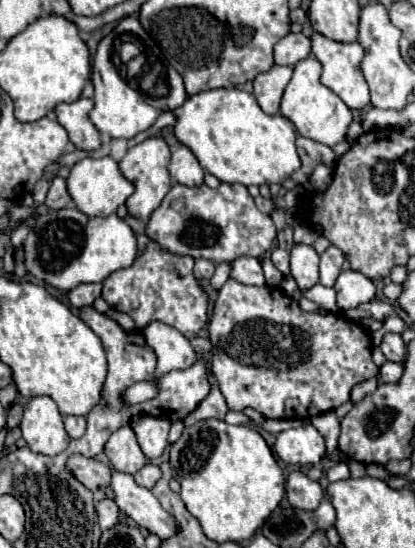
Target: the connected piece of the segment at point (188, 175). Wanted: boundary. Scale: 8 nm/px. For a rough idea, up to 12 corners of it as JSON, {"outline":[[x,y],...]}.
{"outline":[[179,146],[169,174],[183,186],[201,186],[205,170],[187,146]]}

